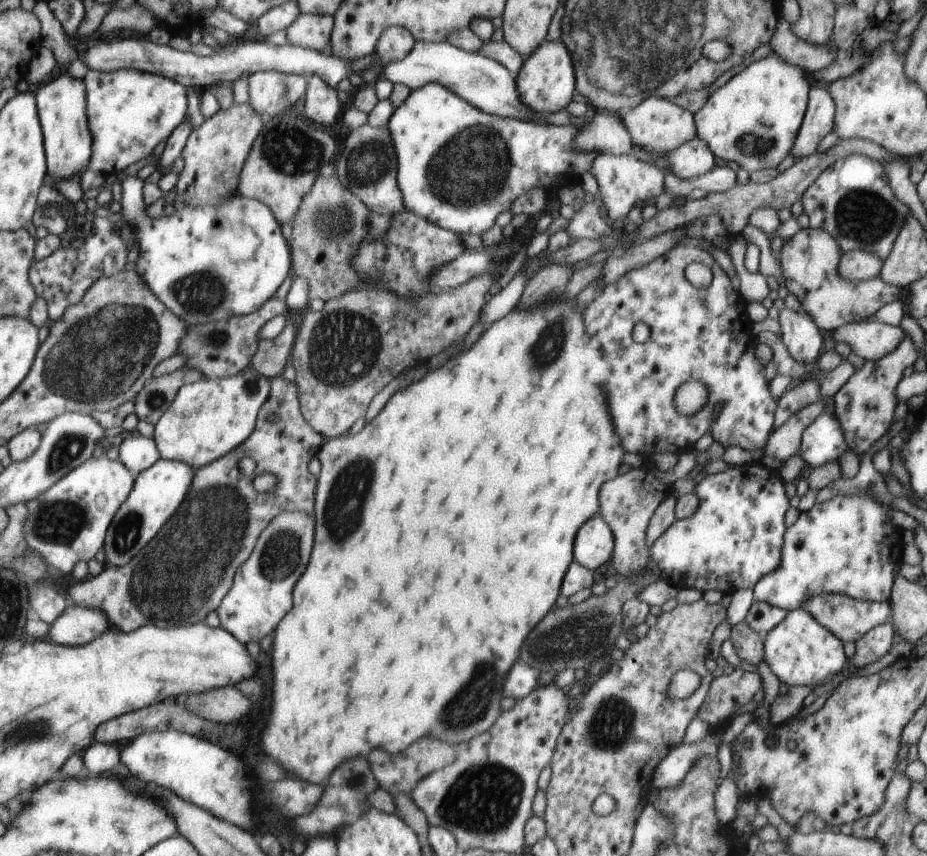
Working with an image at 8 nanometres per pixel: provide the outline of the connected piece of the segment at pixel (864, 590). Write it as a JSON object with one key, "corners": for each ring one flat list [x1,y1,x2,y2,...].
{"corners":[[867,492,864,495,858,496,854,494,838,494,836,496,831,496,829,499,824,497,824,502,816,503,810,510,802,511,796,520,795,524,792,524,784,532,784,544,782,544,782,562,776,570,772,570,770,574,764,574,758,580,758,582,753,586,754,600,758,602,768,602,770,606,776,606,778,608,791,611,798,607,801,607,808,598,812,596,818,596,821,594,842,594,842,596,848,596,848,598,853,598,856,600,864,600,864,602,889,602,891,595,891,590,893,587,893,582,895,574,899,571,900,564,902,562,902,553,904,552,905,543,902,538,902,529,890,520,890,510,891,507,887,507,881,504,872,492]]}

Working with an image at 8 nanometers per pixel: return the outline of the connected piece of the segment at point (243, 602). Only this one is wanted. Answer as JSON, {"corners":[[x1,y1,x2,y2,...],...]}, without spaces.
{"corners":[[288,510,277,514,258,537,255,550,243,562,244,566,240,565,240,574,235,574,236,586,231,586,232,594,228,594,228,598,224,598,223,604,216,609,219,626,245,644,258,642,275,630,276,625,292,608,293,590,308,566,314,532,313,516]]}

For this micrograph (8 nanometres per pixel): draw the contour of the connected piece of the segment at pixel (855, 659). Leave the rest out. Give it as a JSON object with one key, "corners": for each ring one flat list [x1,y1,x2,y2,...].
{"corners":[[890,622,875,626,855,642,855,654,849,659,849,662,856,668,872,664,888,654,893,640,894,629]]}

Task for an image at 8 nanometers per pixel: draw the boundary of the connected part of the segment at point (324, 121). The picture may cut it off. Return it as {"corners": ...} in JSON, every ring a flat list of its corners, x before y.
{"corners":[[307,76,307,90,305,94,305,115,322,126,332,127,340,121,341,102,337,90,330,88,320,76]]}

